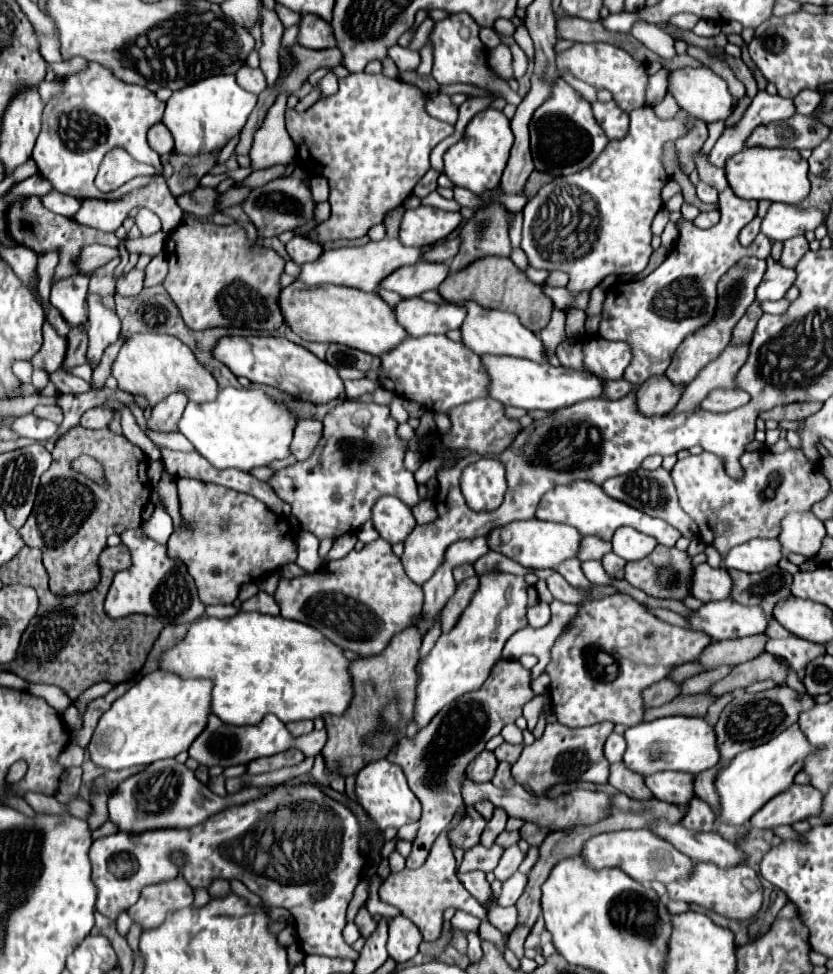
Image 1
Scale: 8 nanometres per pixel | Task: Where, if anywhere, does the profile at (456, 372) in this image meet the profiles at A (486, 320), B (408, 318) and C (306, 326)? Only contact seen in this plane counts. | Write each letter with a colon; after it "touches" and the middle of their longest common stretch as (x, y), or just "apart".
A: touches (470, 348)
B: touches (428, 334)
C: touches (396, 346)

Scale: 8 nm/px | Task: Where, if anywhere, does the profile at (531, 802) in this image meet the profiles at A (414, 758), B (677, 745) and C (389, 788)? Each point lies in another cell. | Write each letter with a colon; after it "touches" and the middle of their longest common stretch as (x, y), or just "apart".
A: touches (462, 792)
B: apart
C: apart

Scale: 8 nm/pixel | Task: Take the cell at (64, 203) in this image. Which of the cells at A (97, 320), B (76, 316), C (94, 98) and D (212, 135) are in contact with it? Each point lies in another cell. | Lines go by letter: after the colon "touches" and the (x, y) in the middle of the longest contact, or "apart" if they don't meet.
A: apart
B: apart
C: touches (66, 193)
D: apart

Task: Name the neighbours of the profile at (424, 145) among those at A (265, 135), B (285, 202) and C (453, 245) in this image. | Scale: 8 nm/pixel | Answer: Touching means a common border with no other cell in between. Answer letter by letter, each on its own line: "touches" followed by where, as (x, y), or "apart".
A: touches (290, 136)
B: touches (304, 168)
C: apart

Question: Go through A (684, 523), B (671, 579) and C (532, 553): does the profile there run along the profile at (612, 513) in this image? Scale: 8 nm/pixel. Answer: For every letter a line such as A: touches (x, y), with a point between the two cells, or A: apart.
A: touches (640, 510)
B: touches (665, 545)
C: touches (562, 523)

